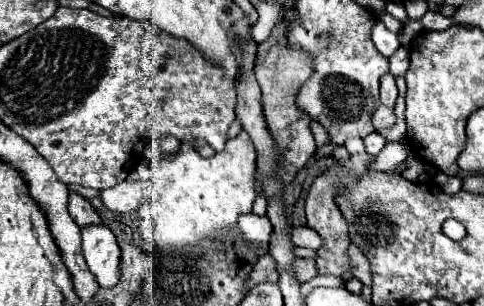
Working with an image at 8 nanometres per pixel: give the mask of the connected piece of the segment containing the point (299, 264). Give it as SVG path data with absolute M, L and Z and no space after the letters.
M294 258L292 264L294 264L292 274L298 282L308 282L316 276L314 274L314 258Z

